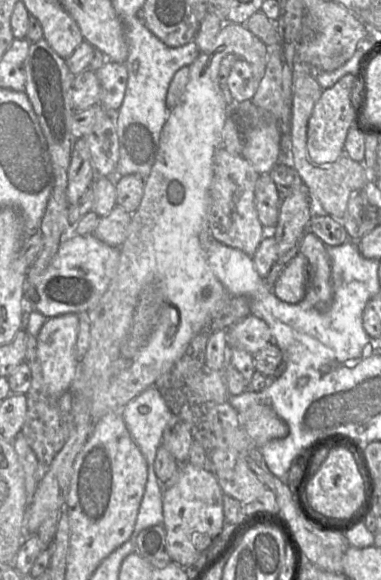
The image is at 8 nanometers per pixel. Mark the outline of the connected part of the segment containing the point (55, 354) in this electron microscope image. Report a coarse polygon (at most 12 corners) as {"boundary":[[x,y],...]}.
{"boundary":[[79,315],[48,318],[37,340],[47,391],[58,399],[78,374]]}

